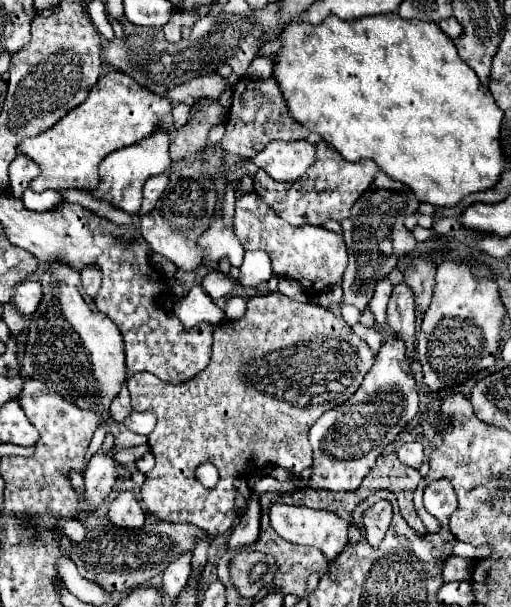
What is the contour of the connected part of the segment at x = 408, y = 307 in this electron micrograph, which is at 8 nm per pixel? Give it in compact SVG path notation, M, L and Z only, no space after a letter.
M399 284L393 288L389 310L387 310L387 326L395 336L405 342L407 360L415 360L415 300L413 292L407 284Z

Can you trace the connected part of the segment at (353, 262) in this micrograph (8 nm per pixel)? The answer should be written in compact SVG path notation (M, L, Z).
M377 172L375 182L351 208L351 216L341 222L343 238L349 252L349 266L343 276L343 302L357 306L361 312L367 308L369 300L373 298L377 282L381 282L395 266L401 256L409 256L415 248L413 232L405 228L403 220L409 214L415 214L419 208L419 200L413 190L385 172Z

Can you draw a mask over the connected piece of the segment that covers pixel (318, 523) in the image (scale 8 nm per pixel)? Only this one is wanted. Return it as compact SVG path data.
M275 502L269 508L269 518L279 526L305 526L305 544L319 548L327 560L335 560L347 546L349 522L329 510Z

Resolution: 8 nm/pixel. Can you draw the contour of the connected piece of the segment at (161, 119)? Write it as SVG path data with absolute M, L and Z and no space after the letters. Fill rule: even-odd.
M111 72L91 88L83 104L67 112L55 126L47 128L47 132L25 138L17 150L41 168L41 174L31 182L31 190L95 190L99 186L101 160L123 146L137 144L155 132L155 128L173 128L171 102L139 86L131 76Z

